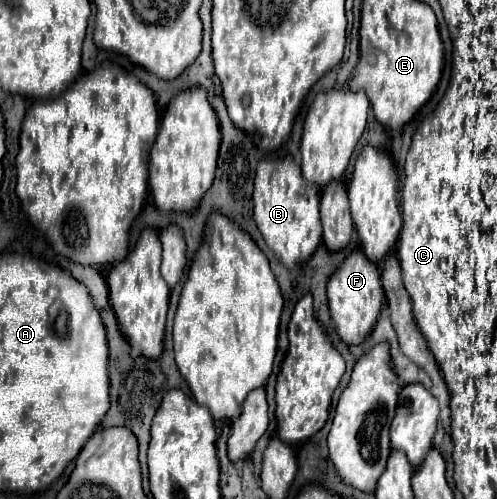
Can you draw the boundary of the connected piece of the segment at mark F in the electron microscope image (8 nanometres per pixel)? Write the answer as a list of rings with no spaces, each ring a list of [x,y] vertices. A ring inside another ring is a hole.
[[[352,250],[344,258],[344,262],[334,270],[334,274],[328,278],[326,290],[328,290],[328,306],[330,306],[332,322],[336,326],[338,336],[348,346],[360,344],[374,328],[374,322],[384,304],[384,290],[380,284],[378,266],[370,262],[362,250]]]

